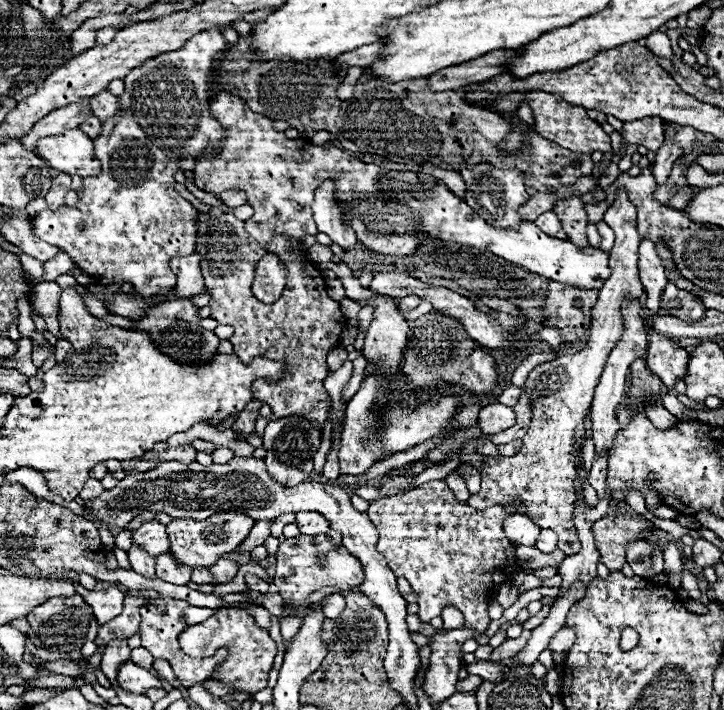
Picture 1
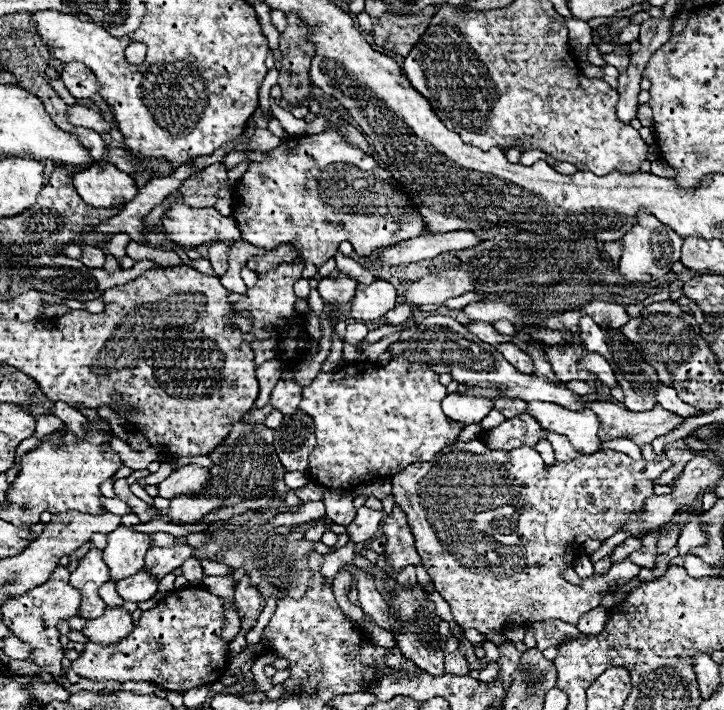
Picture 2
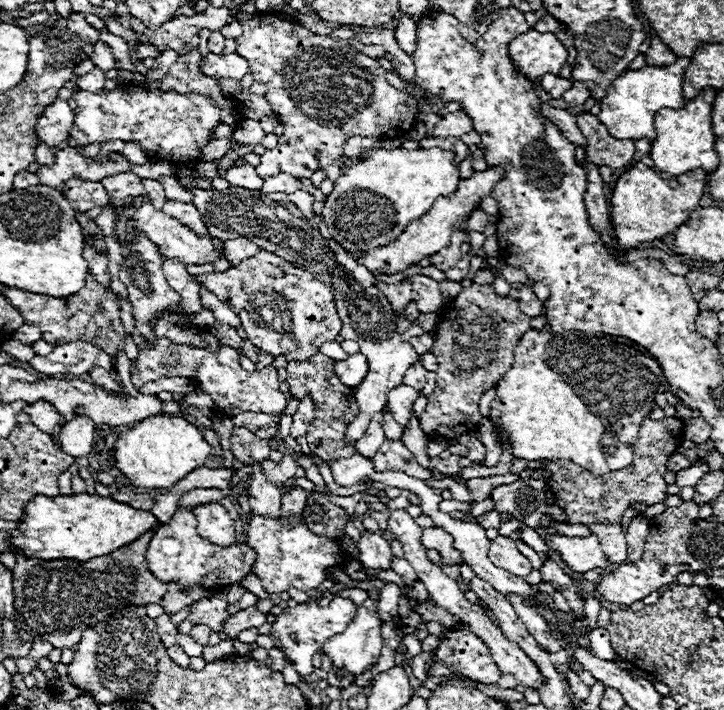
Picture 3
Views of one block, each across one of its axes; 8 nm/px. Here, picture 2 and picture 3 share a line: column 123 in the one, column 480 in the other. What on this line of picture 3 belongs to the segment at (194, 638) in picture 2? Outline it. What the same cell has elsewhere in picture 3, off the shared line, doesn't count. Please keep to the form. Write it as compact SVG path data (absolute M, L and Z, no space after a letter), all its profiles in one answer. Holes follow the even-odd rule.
M470 628L450 630L432 658L434 662L444 662L448 670L482 684L498 684L502 676L486 644Z

